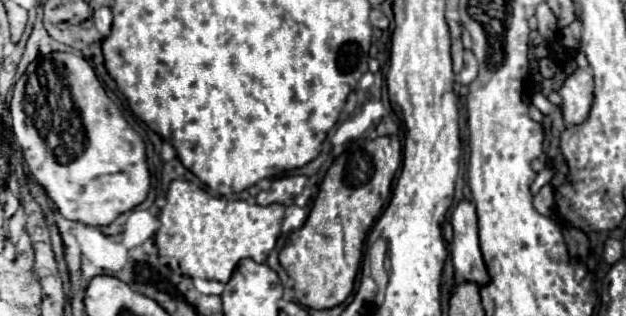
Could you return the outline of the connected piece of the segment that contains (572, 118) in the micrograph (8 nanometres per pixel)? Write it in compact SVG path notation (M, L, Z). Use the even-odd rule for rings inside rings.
M577 68L563 82L559 96L563 98L561 114L565 124L581 124L591 108L593 100L593 76L589 68Z

